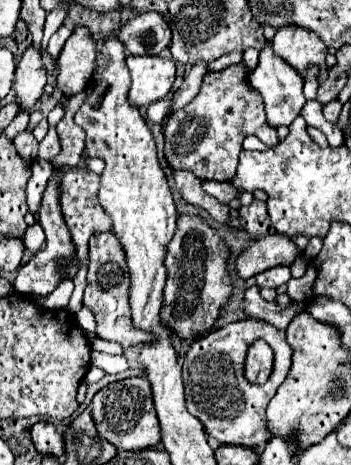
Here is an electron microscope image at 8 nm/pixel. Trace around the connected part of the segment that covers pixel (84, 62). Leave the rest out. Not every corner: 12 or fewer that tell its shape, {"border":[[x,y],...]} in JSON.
{"border":[[79,26],[57,58],[57,88],[89,84],[97,48]]}

